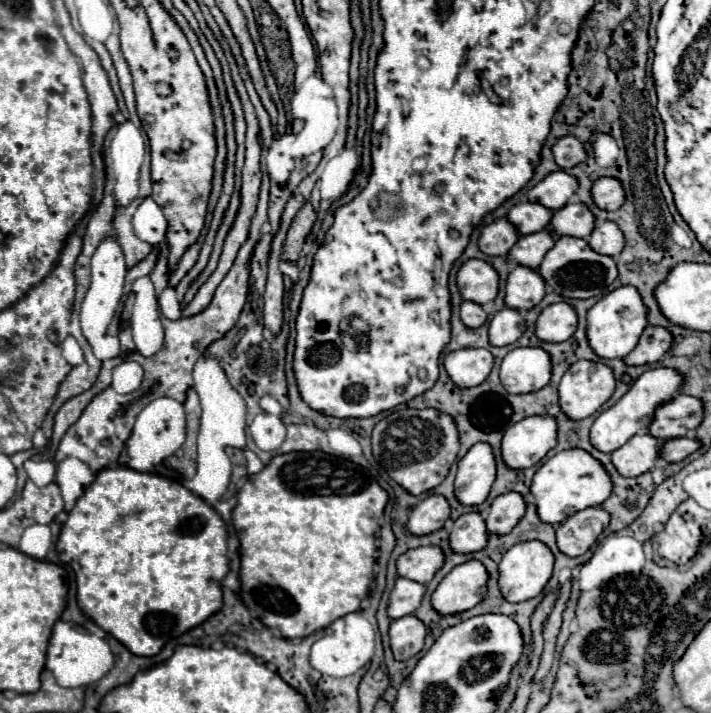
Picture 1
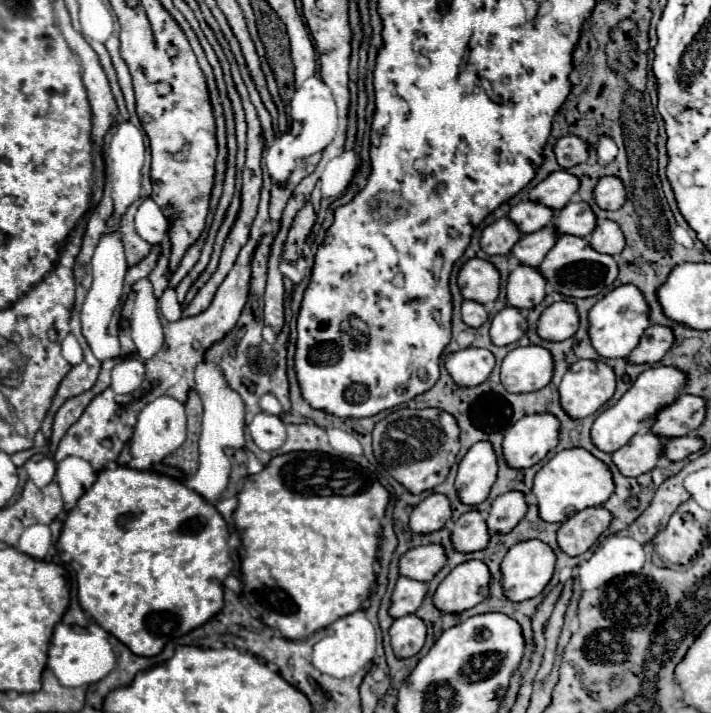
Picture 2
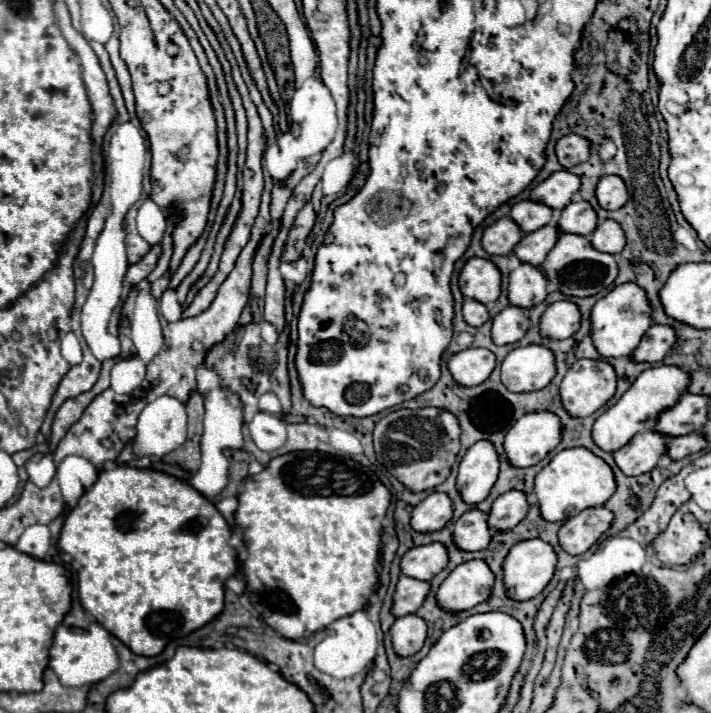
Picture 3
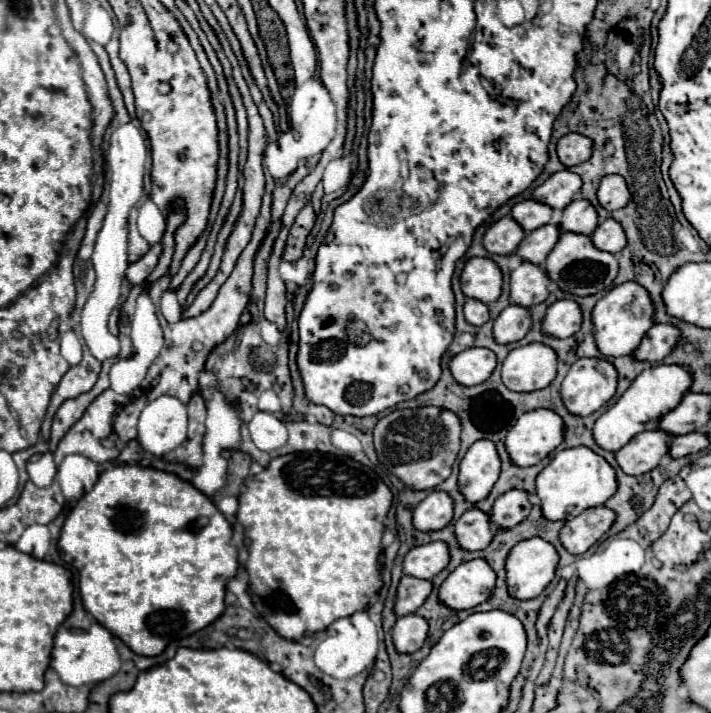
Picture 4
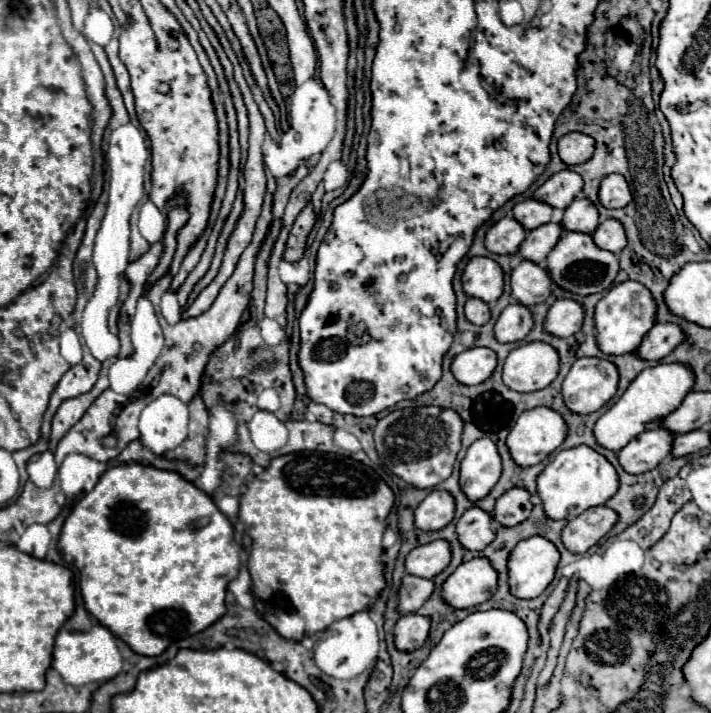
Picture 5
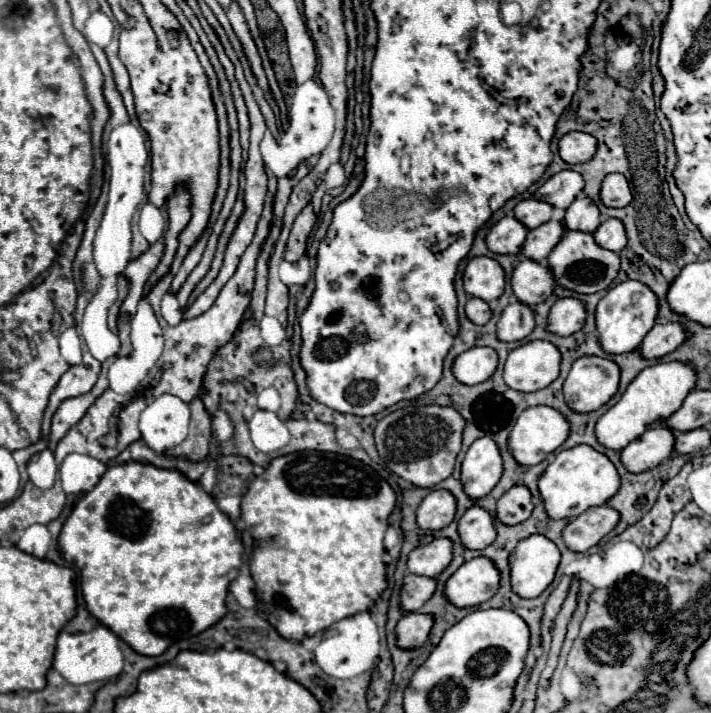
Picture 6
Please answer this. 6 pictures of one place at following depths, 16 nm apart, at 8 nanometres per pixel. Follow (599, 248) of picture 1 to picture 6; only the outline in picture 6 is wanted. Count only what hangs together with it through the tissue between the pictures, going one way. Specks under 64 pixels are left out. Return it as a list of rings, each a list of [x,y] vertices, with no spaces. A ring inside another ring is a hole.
[[[608,218],[594,232],[594,240],[596,240],[596,244],[600,244],[600,248],[608,248],[618,254],[626,246],[624,224],[618,218]]]

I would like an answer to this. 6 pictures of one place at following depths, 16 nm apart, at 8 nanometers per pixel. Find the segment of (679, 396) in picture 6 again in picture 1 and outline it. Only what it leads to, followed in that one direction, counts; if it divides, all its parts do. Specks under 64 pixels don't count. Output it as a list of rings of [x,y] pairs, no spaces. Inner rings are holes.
[[[652,368],[636,380],[636,384],[608,410],[604,410],[590,428],[590,444],[600,452],[614,452],[622,444],[626,444],[636,432],[644,432],[648,426],[646,422],[652,418],[652,412],[656,410],[656,404],[662,404],[664,400],[672,400],[672,396],[680,392],[680,374],[672,368]]]

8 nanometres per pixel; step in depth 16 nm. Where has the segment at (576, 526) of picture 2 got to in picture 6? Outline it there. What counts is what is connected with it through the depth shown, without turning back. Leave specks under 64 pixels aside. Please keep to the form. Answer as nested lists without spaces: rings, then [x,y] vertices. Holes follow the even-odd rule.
[[[606,504],[588,508],[566,524],[562,532],[564,544],[568,544],[572,552],[586,552],[594,544],[598,544],[618,524],[618,520],[620,514]]]

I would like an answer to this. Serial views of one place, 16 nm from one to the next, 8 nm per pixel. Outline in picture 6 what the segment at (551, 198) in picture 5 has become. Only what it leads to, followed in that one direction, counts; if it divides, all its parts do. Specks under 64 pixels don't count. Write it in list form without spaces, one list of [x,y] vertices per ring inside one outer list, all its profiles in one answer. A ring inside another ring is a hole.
[[[562,170],[558,174],[554,174],[552,178],[548,178],[544,182],[544,186],[540,186],[534,194],[536,200],[544,200],[554,208],[566,210],[572,200],[582,192],[584,188],[584,180],[578,172],[574,170]]]

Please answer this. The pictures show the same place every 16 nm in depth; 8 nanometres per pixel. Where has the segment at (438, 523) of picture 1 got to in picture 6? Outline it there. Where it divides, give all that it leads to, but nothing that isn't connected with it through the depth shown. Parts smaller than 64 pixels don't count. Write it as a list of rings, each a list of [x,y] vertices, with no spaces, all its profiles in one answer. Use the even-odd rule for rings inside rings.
[[[432,490],[416,510],[416,524],[422,530],[440,530],[454,520],[456,498],[448,490]]]

